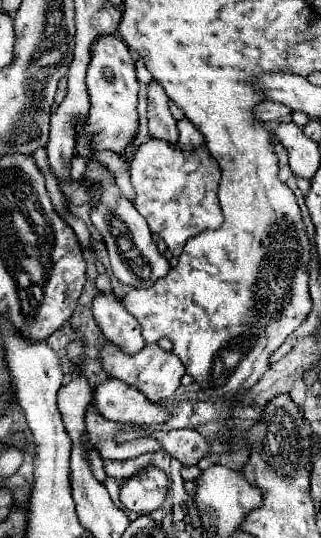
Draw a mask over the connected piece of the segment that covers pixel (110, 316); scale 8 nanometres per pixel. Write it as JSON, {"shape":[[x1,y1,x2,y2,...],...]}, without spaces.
{"shape":[[99,294,93,300,93,316,105,338,125,354,133,356,145,346,137,320,125,310,123,302,115,298,115,294]]}

